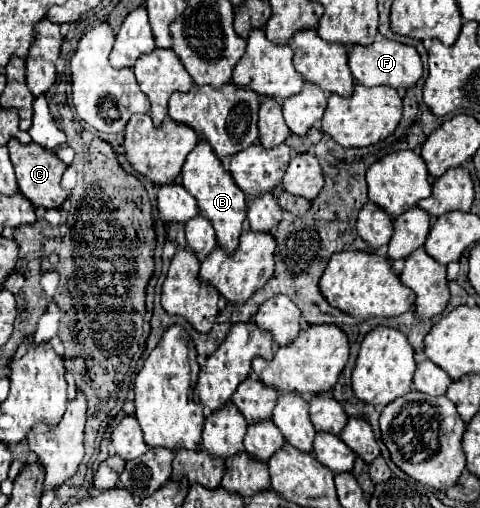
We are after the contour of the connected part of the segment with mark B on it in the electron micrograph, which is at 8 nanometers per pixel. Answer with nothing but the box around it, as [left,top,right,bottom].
[182,142,246,254]

